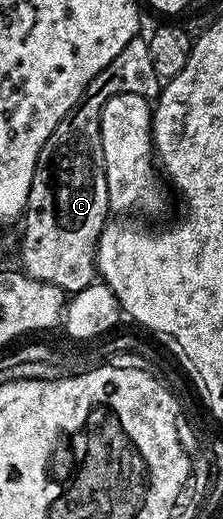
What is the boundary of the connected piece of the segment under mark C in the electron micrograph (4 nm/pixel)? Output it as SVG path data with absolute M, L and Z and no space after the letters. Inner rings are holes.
M141 36L132 38L127 40L127 44L123 44L123 52L119 52L119 56L115 56L115 60L107 64L107 68L103 68L89 81L87 88L81 93L81 99L69 109L67 116L63 116L63 120L55 124L55 132L47 136L47 144L43 144L39 152L39 160L35 164L31 180L31 192L23 215L25 231L21 234L20 269L28 278L57 286L69 296L93 285L98 277L97 241L111 218L109 189L105 179L105 157L101 147L103 104L107 104L111 96L120 94L138 94L153 100L161 93L162 85L163 80L151 65L151 48L148 41Z

